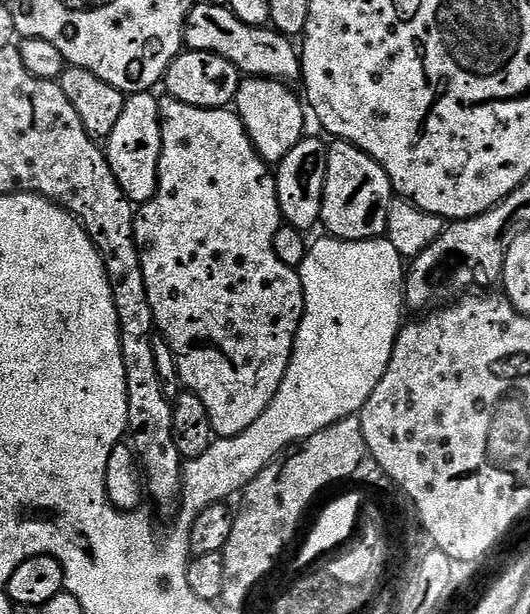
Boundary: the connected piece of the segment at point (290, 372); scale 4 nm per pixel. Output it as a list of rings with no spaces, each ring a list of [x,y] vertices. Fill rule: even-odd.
[[[386,237],[364,241],[325,238],[309,244],[306,256],[297,268],[298,276],[302,278],[306,311],[296,333],[294,352],[284,373],[284,381],[280,381],[274,400],[260,417],[256,417],[256,421],[252,421],[252,425],[248,425],[248,429],[244,429],[244,433],[230,439],[215,438],[208,453],[200,453],[200,457],[189,460],[182,468],[182,510],[169,528],[174,535],[174,547],[190,547],[190,532],[202,511],[199,507],[190,507],[190,487],[200,487],[218,503],[230,501],[237,491],[238,494],[245,492],[248,484],[287,449],[328,429],[336,421],[358,415],[388,369],[394,342],[404,326],[404,280],[408,274],[404,258]]]

